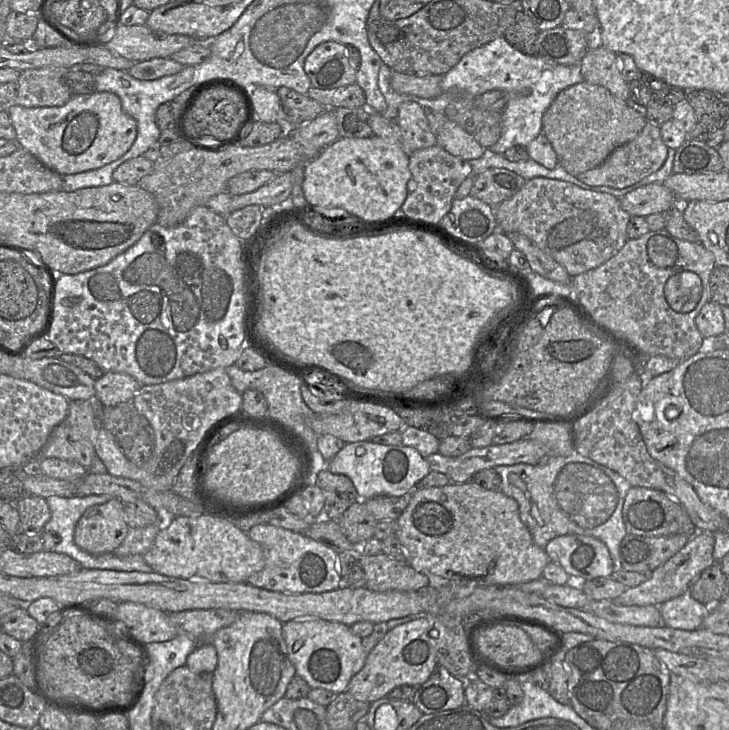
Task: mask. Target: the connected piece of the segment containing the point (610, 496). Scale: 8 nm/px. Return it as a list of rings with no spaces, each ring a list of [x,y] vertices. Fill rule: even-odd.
[[[578,452],[566,457],[550,456],[537,465],[520,463],[495,466],[493,469],[501,477],[500,491],[517,501],[520,518],[539,547],[544,548],[552,539],[562,535],[590,536],[601,540],[607,546],[614,563],[614,570],[621,569],[620,544],[628,533],[622,510],[627,492],[632,487],[626,479]]]

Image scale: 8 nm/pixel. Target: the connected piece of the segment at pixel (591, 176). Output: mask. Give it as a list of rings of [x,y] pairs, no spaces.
[[[647,121],[642,131],[633,140],[615,148],[601,165],[578,174],[576,178],[591,186],[626,188],[659,170],[664,164],[667,154],[668,147],[662,140],[660,127]]]

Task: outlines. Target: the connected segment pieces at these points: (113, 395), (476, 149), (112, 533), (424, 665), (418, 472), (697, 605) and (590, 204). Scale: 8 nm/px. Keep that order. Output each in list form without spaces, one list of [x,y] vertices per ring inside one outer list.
[[[106,372],[95,382],[95,399],[104,407],[131,402],[142,385],[125,373]]]
[[[446,119],[436,133],[437,144],[451,155],[462,160],[470,161],[480,158],[485,148],[483,148],[470,134],[460,125]]]
[[[114,497],[83,513],[75,527],[74,542],[91,555],[113,553],[122,544],[129,530],[124,503]]]
[[[416,616],[389,630],[367,655],[363,668],[351,678],[347,692],[357,700],[372,703],[387,697],[398,686],[419,686],[425,683],[438,665],[436,640],[431,637],[433,617]]]
[[[370,440],[346,443],[325,467],[334,474],[347,476],[352,481],[360,500],[376,496],[398,497],[412,494],[420,480],[431,471],[426,459],[415,448],[378,444]]]
[[[689,592],[658,606],[665,626],[680,630],[700,628],[710,608],[695,600]]]
[[[536,177],[528,180],[520,191],[494,207],[498,230],[518,232],[564,267],[571,277],[599,267],[616,255],[628,240],[628,223],[632,217],[621,207],[620,199],[602,192],[584,190],[569,182]]]

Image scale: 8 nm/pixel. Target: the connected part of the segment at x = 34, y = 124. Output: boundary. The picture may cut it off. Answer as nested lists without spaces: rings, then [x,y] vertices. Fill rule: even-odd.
[[[95,91],[92,94],[75,95],[58,107],[7,105],[6,111],[16,132],[17,146],[30,152],[61,176],[95,170],[117,160],[131,148],[137,136],[135,119],[124,112],[119,96],[112,92]]]

